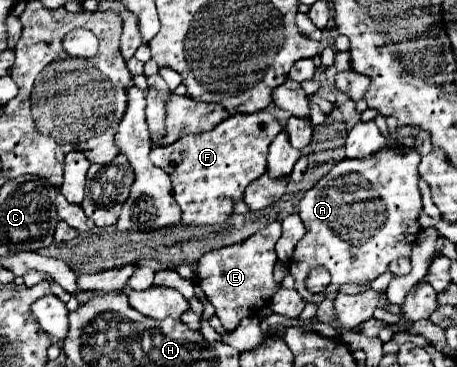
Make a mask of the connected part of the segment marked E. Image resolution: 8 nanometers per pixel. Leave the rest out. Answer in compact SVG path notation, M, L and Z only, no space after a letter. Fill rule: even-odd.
M273 221L245 241L221 247L217 251L209 251L197 261L195 281L203 289L207 299L213 303L215 315L227 331L233 331L245 315L253 315L263 305L267 305L271 295L277 291L279 285L273 281L273 265L277 261L275 241L279 239L279 235L281 223Z

